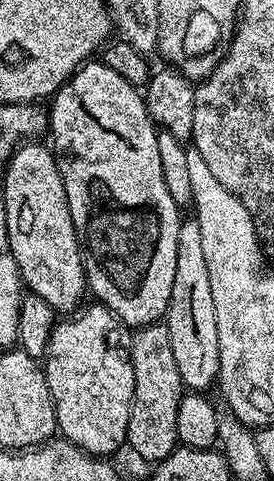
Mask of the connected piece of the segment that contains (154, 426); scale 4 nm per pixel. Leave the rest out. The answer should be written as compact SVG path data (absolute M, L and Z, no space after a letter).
M165 323L143 324L130 340L130 361L134 371L134 393L132 406L128 414L128 430L126 431L126 444L142 460L157 462L168 458L179 447L176 434L176 422L180 402L184 395L184 385L180 378L180 370L176 370L176 357L172 355L172 341L168 339L168 330Z

